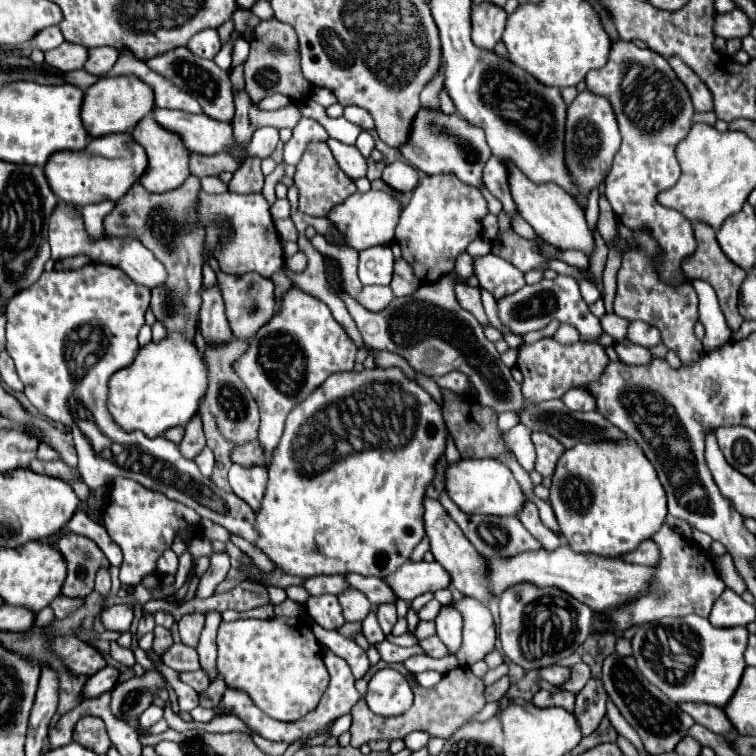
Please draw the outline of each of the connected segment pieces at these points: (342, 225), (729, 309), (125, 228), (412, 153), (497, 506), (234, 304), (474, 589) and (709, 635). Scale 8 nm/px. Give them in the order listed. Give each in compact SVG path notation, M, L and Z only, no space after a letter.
M370 189L368 193L354 193L350 195L346 201L342 201L340 205L336 205L328 215L330 223L342 233L342 241L338 241L334 235L324 235L324 239L330 245L346 245L352 247L356 251L386 243L394 239L394 229L400 217L400 201L396 199L396 195L392 191L374 191Z
M694 223L694 235L696 235L696 241L698 241L698 249L692 257L688 257L682 265L684 273L690 277L690 279L702 279L706 283L712 285L712 289L716 291L718 295L718 303L720 303L720 309L726 317L726 323L732 331L738 331L740 323L744 321L742 315L738 313L738 289L746 277L746 271L742 267L738 267L736 263L732 263L720 249L718 241L716 241L716 233L712 227L708 227L708 223Z
M190 175L188 181L168 193L148 193L140 183L134 183L132 189L116 203L116 207L104 219L104 233L114 237L134 237L146 249L150 249L156 259L166 267L166 281L160 287L152 289L150 309L160 321L168 335L184 333L188 341L194 343L200 311L200 293L202 293L202 245L204 231L196 225L196 199L200 191L200 179Z
M430 109L418 111L412 123L410 139L404 147L400 147L400 153L408 159L410 165L424 171L426 175L456 175L462 183L472 187L482 185L482 169L492 155L480 127L472 127L458 115L444 115L442 111Z
M460 459L456 463L448 463L444 475L444 489L464 513L518 515L526 499L512 471L496 459Z
M220 273L218 287L220 287L220 295L224 299L228 325L230 325L232 335L236 339L250 341L252 335L256 335L256 331L260 327L264 327L268 323L268 319L272 319L272 313L276 313L274 283L270 279L264 279L262 275L256 275L256 273L244 273L244 275Z
M424 497L424 529L426 529L426 537L430 539L430 551L432 551L434 559L450 573L456 589L460 593L464 593L468 597L474 597L474 599L482 601L484 605L488 605L490 599L492 599L492 593L486 589L486 563L474 551L468 537L450 519L450 515L444 511L444 507L440 505L438 499Z
M688 615L678 619L664 617L640 625L632 639L632 649L640 673L672 701L696 701L724 707L742 679L747 641L746 627L712 627L708 619Z

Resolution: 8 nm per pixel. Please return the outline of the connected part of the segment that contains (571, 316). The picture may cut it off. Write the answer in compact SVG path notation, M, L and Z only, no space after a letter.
M558 275L554 281L544 279L536 285L524 285L514 295L506 295L504 299L498 299L496 305L498 305L498 317L500 317L502 325L506 325L512 333L518 333L518 335L526 335L528 331L542 329L552 319L558 319L560 323L574 325L580 331L580 335L586 339L596 339L598 335L602 335L600 319L590 313L588 305L580 297L578 281L572 277Z

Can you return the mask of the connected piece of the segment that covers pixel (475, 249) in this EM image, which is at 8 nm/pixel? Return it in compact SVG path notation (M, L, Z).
M478 238L469 244L467 252L472 257L486 255L491 252L491 243L488 240Z

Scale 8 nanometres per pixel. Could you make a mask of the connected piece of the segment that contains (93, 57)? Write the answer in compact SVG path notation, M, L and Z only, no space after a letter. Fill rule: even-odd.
M98 47L98 49L92 49L88 53L88 61L84 63L84 69L90 75L104 77L114 67L116 59L118 59L118 51L116 49L112 49L112 47Z

